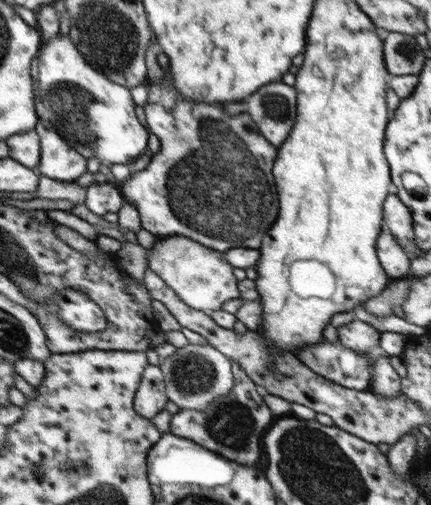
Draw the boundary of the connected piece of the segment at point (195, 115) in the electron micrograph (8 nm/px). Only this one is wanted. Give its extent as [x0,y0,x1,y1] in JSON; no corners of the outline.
[116,69,279,253]

